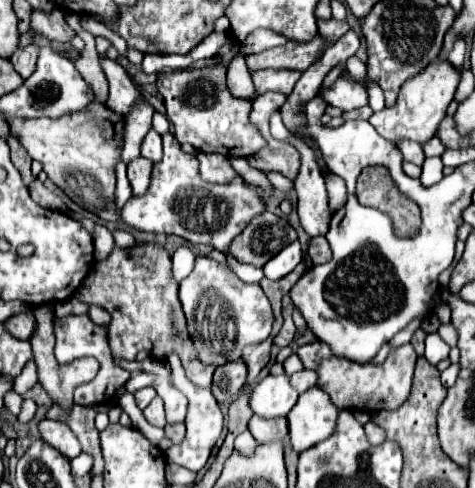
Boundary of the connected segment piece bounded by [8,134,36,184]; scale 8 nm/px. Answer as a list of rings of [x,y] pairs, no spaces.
[[[14,134],[8,136],[8,146],[10,146],[10,152],[12,152],[12,164],[18,168],[18,172],[20,172],[22,178],[24,178],[24,182],[26,182],[26,184],[34,182],[36,176],[34,176],[32,170],[30,170],[30,164],[32,164],[30,154],[22,148],[20,140],[18,140]]]

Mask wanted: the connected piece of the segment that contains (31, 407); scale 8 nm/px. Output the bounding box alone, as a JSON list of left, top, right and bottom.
[18,398,36,424]

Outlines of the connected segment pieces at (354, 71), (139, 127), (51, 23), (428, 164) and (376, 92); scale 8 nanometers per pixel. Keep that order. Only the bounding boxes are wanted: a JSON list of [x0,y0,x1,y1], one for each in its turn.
[[346,56,366,84],[122,106,152,162],[30,8,76,44],[420,158,442,186],[368,82,384,112]]

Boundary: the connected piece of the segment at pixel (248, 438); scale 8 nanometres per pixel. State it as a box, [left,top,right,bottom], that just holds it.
[234,430,257,457]

